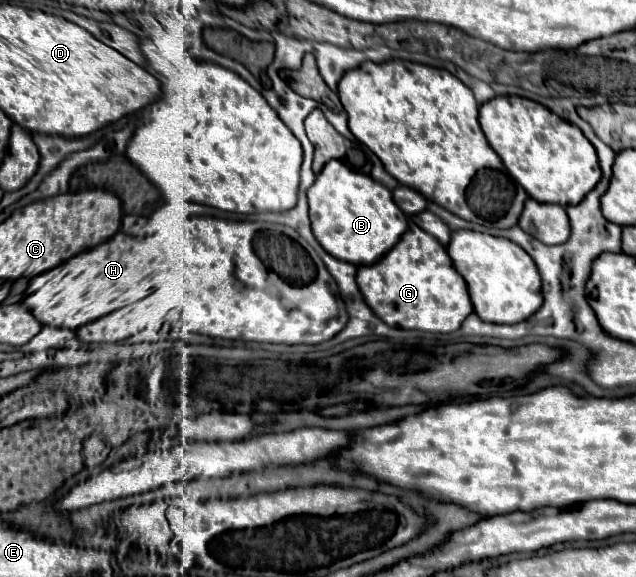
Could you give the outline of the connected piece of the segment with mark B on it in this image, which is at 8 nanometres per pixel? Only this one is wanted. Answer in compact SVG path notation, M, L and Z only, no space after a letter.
M340 161L326 163L308 191L312 233L318 243L336 259L370 265L382 259L406 231L406 215L398 209L392 193L368 175L354 173Z

